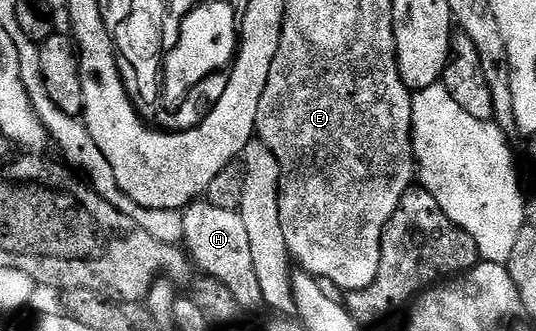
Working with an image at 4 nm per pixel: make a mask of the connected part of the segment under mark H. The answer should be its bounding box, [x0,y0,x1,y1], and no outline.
[182,199,262,303]

